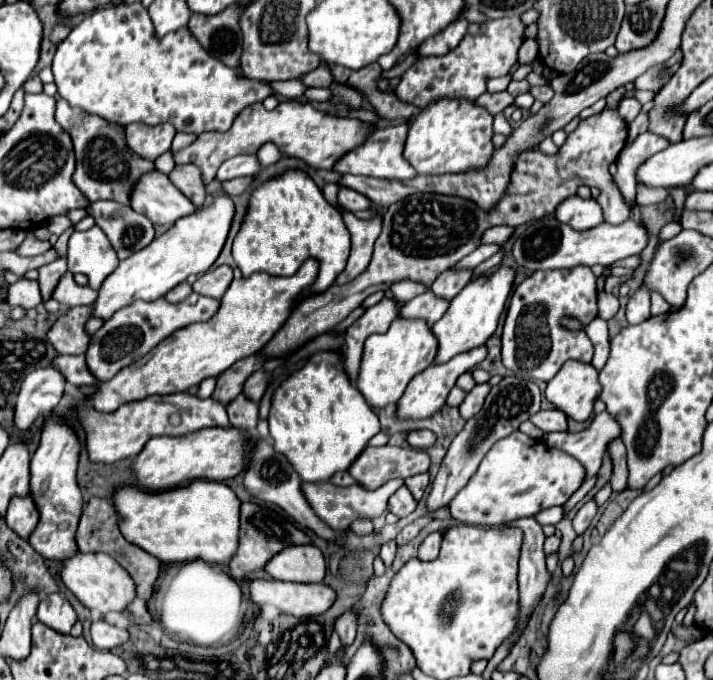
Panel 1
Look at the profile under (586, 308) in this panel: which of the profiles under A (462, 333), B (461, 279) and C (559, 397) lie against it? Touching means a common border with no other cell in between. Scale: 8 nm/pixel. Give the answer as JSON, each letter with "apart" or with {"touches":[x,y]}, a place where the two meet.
{"A":{"touches":[508,298]},"B":"apart","C":{"touches":[564,363]}}

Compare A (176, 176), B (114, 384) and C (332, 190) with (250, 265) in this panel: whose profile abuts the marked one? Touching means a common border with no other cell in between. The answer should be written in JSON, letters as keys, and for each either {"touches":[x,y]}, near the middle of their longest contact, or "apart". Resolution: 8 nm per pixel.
{"A":"apart","B":{"touches":[291,275]},"C":{"touches":[328,201]}}

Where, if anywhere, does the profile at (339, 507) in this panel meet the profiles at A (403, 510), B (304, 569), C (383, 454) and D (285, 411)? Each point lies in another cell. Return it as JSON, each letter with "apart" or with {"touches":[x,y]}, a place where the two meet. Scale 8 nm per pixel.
{"A":{"touches":[391,495]},"B":"apart","C":{"touches":[381,485]},"D":{"touches":[315,482]}}

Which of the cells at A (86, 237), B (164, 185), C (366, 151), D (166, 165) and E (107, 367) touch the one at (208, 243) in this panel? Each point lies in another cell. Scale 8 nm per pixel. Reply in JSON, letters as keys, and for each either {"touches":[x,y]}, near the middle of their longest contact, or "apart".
{"A":{"touches":[108,275]},"B":{"touches":[180,217]},"C":"apart","D":"apart","E":{"touches":[131,303]}}

